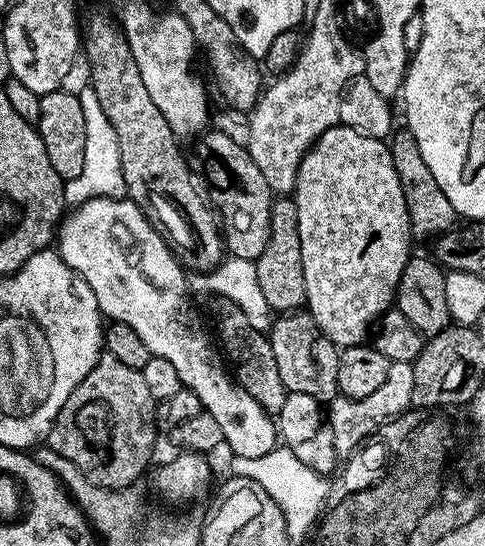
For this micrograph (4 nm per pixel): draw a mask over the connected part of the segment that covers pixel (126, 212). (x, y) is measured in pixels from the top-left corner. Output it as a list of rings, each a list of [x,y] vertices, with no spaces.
[[[101,197],[85,199],[83,203],[73,206],[61,218],[58,228],[58,250],[60,260],[71,271],[76,272],[82,281],[86,281],[86,285],[90,285],[100,306],[101,316],[107,317],[113,323],[130,325],[130,329],[134,329],[134,333],[142,337],[146,349],[150,349],[155,358],[170,361],[170,365],[178,369],[181,384],[196,394],[201,408],[208,411],[210,417],[218,420],[224,443],[232,455],[266,457],[266,453],[276,450],[278,427],[273,416],[264,411],[262,405],[258,405],[258,401],[254,401],[254,397],[246,393],[246,389],[236,384],[221,352],[214,346],[209,328],[206,323],[204,328],[199,313],[192,308],[193,296],[190,294],[185,268],[172,254],[168,240],[152,226],[150,220],[144,216],[144,210],[137,203],[127,197],[123,199]]]

